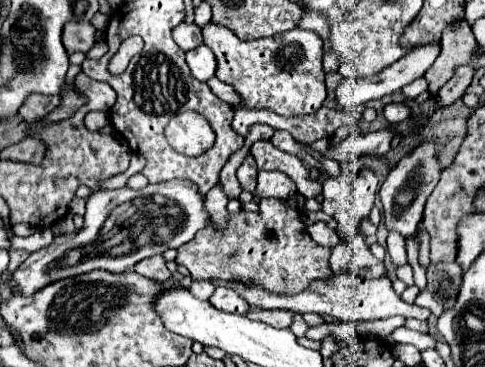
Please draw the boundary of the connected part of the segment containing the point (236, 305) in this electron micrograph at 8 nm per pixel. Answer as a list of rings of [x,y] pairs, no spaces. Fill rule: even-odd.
[[[217,286],[215,292],[211,294],[209,302],[217,308],[217,310],[223,310],[223,312],[235,312],[235,314],[247,314],[249,312],[249,304],[237,296],[235,290],[231,288],[225,288],[225,286]]]

